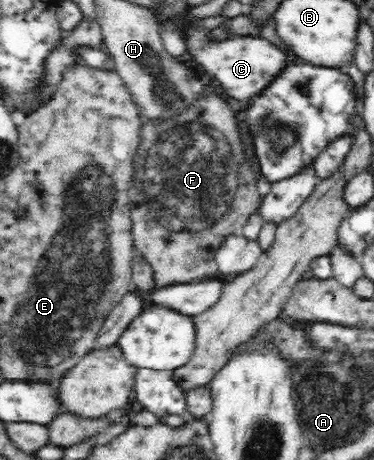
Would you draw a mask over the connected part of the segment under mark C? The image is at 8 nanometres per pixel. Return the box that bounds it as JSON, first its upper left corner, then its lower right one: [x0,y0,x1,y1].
[188,26,291,101]

